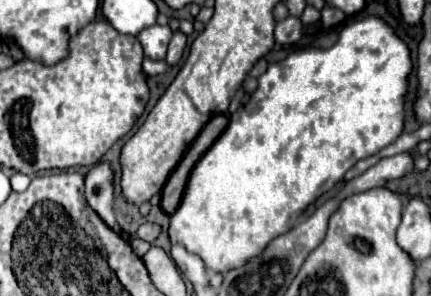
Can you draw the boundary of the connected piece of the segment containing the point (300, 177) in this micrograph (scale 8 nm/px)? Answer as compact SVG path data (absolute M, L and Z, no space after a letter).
M366 16L360 20L348 22L340 32L338 42L328 50L304 48L304 50L290 54L282 62L270 64L268 70L258 78L258 88L252 94L252 98L230 116L228 128L222 132L222 136L212 144L212 148L194 166L188 186L186 186L186 192L182 196L182 202L180 202L178 210L170 216L168 234L170 234L172 244L176 244L176 242L184 244L188 248L188 252L198 254L204 260L208 270L220 272L220 274L226 274L228 268L238 268L240 264L244 264L244 260L248 260L248 256L256 256L256 252L260 252L260 248L264 248L264 244L268 244L268 240L288 232L288 228L294 226L294 222L298 220L298 216L302 214L302 210L308 204L312 204L318 196L322 196L324 192L334 188L336 182L340 182L342 176L350 170L350 166L354 166L358 160L368 158L368 156L380 152L382 148L390 146L392 142L396 142L396 138L404 132L404 104L406 104L406 94L408 94L410 72L412 72L412 58L410 58L408 44L400 36L396 36L396 32L378 16Z

